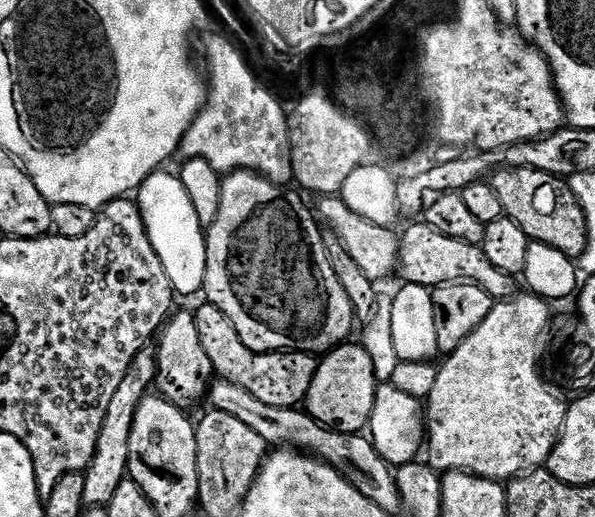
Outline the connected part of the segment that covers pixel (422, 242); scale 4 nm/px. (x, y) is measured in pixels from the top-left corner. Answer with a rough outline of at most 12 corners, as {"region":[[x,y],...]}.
{"region":[[415,221],[399,240],[403,283],[516,294],[480,245]]}

